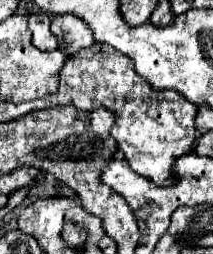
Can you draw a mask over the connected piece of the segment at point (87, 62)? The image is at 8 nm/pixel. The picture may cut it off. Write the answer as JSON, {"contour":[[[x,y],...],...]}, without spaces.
{"contour":[[[93,44],[87,50],[81,50],[79,54],[65,60],[65,66],[59,74],[59,90],[53,96],[53,100],[55,104],[71,104],[79,110],[95,110],[99,106],[113,110],[115,126],[111,128],[111,134],[117,140],[119,150],[125,154],[125,160],[129,162],[131,170],[149,178],[155,186],[171,186],[171,182],[175,182],[175,174],[173,174],[175,160],[189,154],[197,138],[195,132],[197,106],[187,98],[183,98],[183,94],[179,94],[177,90],[151,88],[149,82],[145,82],[143,78],[139,78],[139,74],[135,74],[135,66],[125,54],[121,54],[119,50],[107,44]]]}

